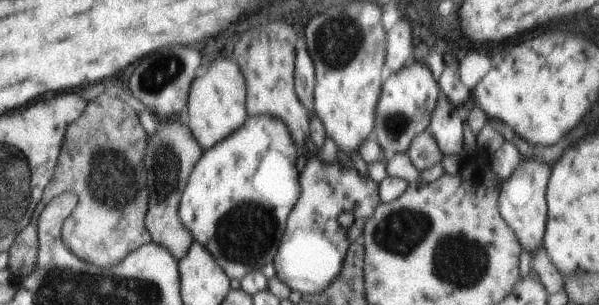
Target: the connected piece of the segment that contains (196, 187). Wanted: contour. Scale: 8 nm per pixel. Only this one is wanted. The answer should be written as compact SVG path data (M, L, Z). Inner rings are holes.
M247 115L245 122L236 131L233 131L227 138L220 140L211 148L204 150L201 158L193 167L187 184L182 190L179 203L179 216L183 224L191 231L194 241L200 242L213 255L217 264L225 271L225 274L227 274L230 279L235 278L235 280L240 281L248 272L261 271L263 266L274 262L281 237L284 235L286 229L285 222L288 221L288 216L300 196L300 166L301 161L298 156L297 145L290 130L286 127L285 121L277 117L272 117L271 115Z

